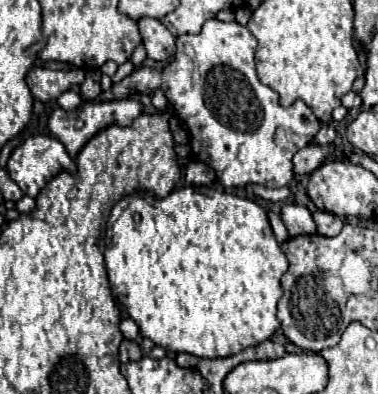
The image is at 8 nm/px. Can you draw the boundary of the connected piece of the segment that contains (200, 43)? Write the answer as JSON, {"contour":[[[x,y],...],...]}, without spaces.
{"contour":[[[208,19],[200,33],[182,35],[176,39],[174,61],[166,65],[162,71],[142,67],[132,75],[128,75],[118,85],[112,85],[112,89],[108,93],[102,93],[98,101],[114,97],[126,99],[130,89],[136,89],[140,93],[152,93],[158,87],[162,87],[170,105],[174,107],[174,113],[184,123],[188,121],[192,159],[208,163],[216,171],[216,179],[222,183],[224,189],[244,189],[254,183],[270,189],[284,187],[290,185],[294,179],[292,157],[314,139],[314,135],[320,129],[320,121],[302,101],[294,101],[290,107],[282,107],[278,103],[278,93],[260,83],[254,67],[254,55],[256,55],[256,39],[246,27],[238,25],[236,21],[222,23],[218,19]]]}

